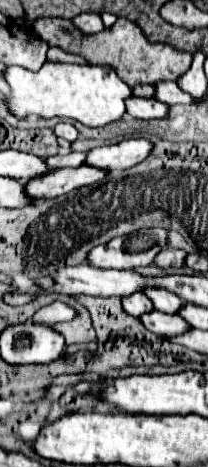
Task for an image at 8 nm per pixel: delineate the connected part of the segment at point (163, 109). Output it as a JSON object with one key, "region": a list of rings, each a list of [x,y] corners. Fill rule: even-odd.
{"region":[[[133,95],[127,99],[127,113],[137,119],[159,119],[167,115],[167,105],[157,99]]]}

